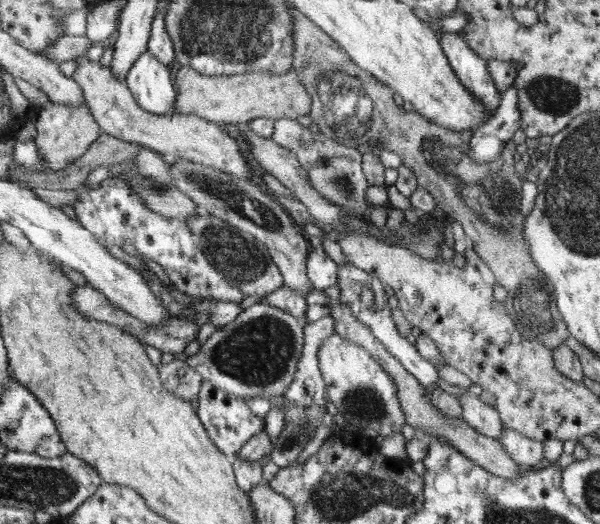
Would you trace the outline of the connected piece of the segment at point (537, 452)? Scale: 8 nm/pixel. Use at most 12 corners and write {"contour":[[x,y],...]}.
{"contour":[[503,424],[499,442],[519,466],[536,468],[543,442]]}

